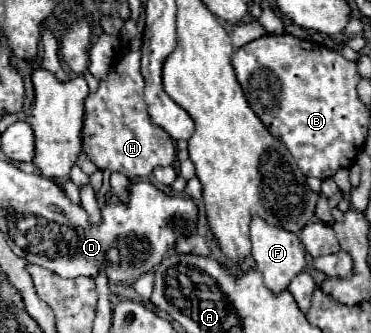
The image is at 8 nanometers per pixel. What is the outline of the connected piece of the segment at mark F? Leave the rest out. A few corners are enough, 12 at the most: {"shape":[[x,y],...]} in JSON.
{"shape":[[251,221],[257,271],[277,295],[305,271],[295,233]]}

